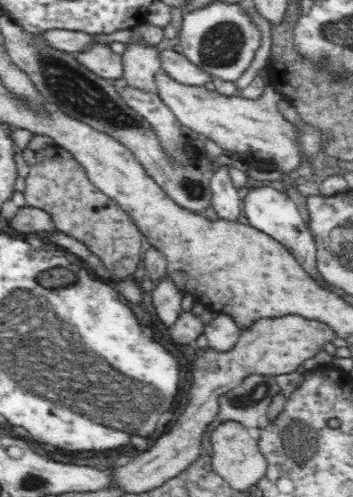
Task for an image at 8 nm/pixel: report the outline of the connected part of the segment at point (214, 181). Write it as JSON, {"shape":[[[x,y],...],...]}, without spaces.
{"shape":[[[229,167],[219,168],[211,176],[210,187],[213,195],[212,207],[225,220],[241,220],[238,188],[233,185],[228,173]]]}

